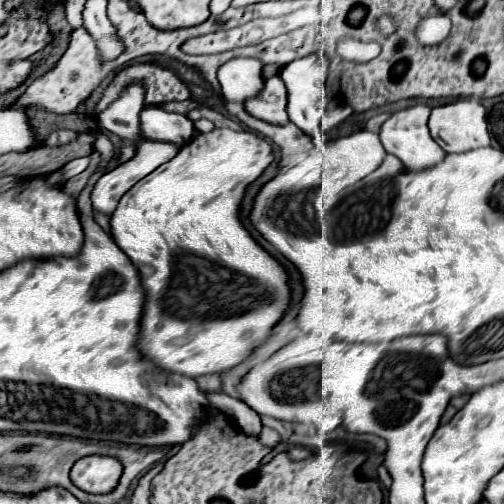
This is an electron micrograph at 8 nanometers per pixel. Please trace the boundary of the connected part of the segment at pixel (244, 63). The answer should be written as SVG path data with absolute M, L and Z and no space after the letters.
M234 57L218 67L218 83L226 101L244 103L264 85L262 63L252 57Z

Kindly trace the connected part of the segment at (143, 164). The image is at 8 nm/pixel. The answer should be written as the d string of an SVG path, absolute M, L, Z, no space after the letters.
M158 141L138 143L138 153L132 161L104 173L96 181L91 193L94 209L106 215L112 215L126 191L130 191L140 179L144 179L154 169L174 159L178 151L180 147L174 147L170 143L158 143Z

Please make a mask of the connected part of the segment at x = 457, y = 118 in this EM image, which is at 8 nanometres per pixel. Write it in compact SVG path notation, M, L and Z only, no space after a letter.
M460 99L434 107L428 127L434 141L446 153L464 153L490 145L486 109L476 99Z

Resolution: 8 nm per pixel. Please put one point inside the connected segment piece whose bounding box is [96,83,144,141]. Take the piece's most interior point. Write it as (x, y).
(120, 117)

